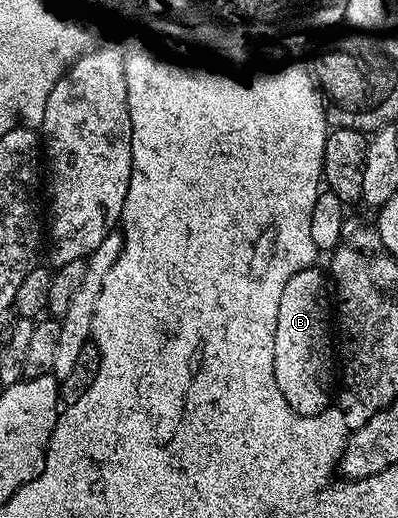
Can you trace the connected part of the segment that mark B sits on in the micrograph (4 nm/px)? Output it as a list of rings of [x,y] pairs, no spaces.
[[[319,268],[310,270],[302,270],[293,276],[293,280],[289,280],[289,284],[285,284],[285,292],[281,292],[281,308],[277,308],[277,332],[275,333],[275,351],[273,352],[273,372],[277,380],[277,388],[281,388],[281,396],[285,398],[287,404],[295,410],[296,414],[304,416],[314,416],[322,414],[328,409],[327,393],[331,390],[331,330],[333,334],[333,322],[327,319],[327,294],[329,298],[329,290],[323,287],[323,278],[325,282],[325,274],[319,271]]]

